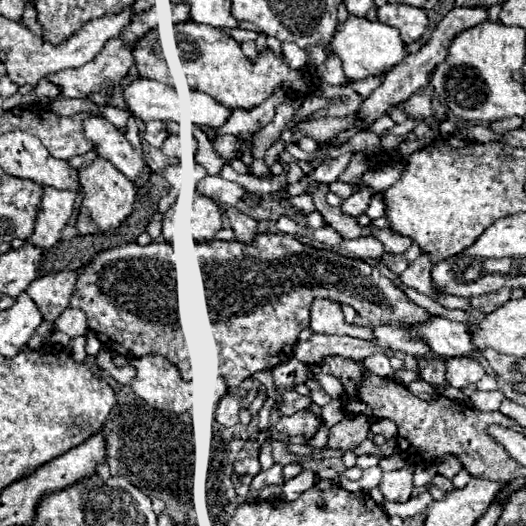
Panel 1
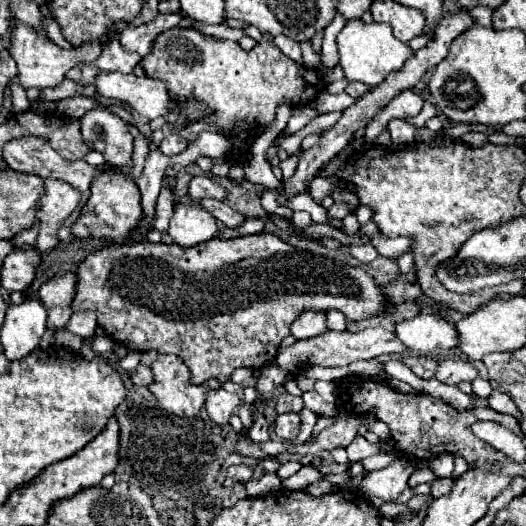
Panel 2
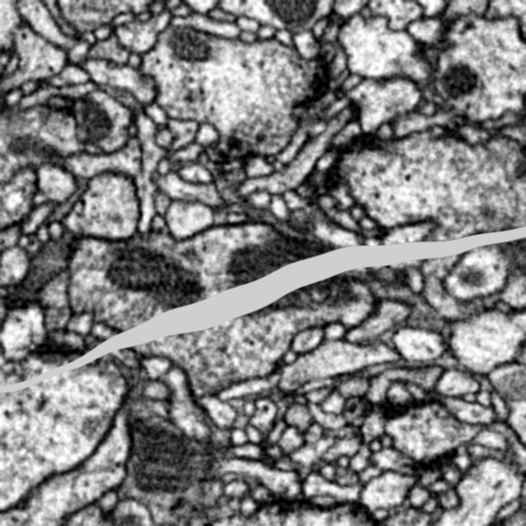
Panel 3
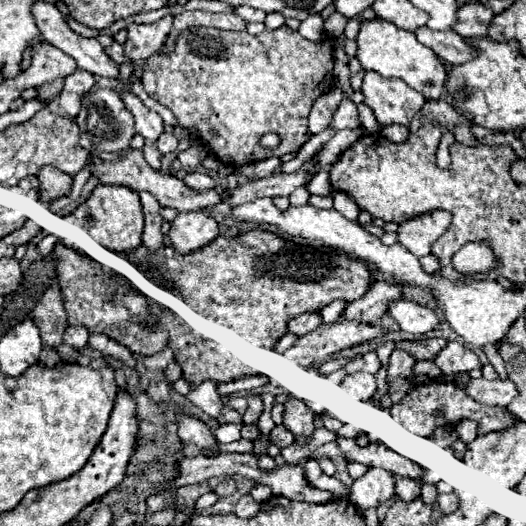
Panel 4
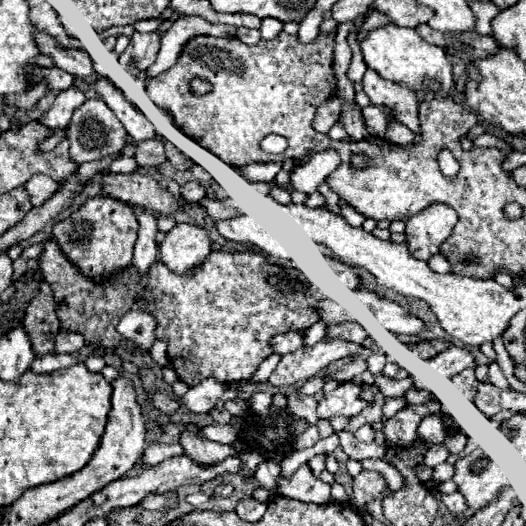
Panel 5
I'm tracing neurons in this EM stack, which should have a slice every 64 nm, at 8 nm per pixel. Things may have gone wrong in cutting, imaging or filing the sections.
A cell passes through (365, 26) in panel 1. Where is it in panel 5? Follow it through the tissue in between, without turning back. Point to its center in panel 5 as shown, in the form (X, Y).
(396, 53)

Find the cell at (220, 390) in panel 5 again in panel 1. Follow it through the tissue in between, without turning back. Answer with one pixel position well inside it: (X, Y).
(228, 410)

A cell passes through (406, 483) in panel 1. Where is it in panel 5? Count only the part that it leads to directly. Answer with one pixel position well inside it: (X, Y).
(369, 485)

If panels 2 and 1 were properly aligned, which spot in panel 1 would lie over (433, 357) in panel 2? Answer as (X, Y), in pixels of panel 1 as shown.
(440, 356)

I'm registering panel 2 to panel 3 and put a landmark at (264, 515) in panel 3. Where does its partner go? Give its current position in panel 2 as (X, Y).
(261, 503)

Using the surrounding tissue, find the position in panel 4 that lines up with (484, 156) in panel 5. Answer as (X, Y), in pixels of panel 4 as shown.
(480, 158)

